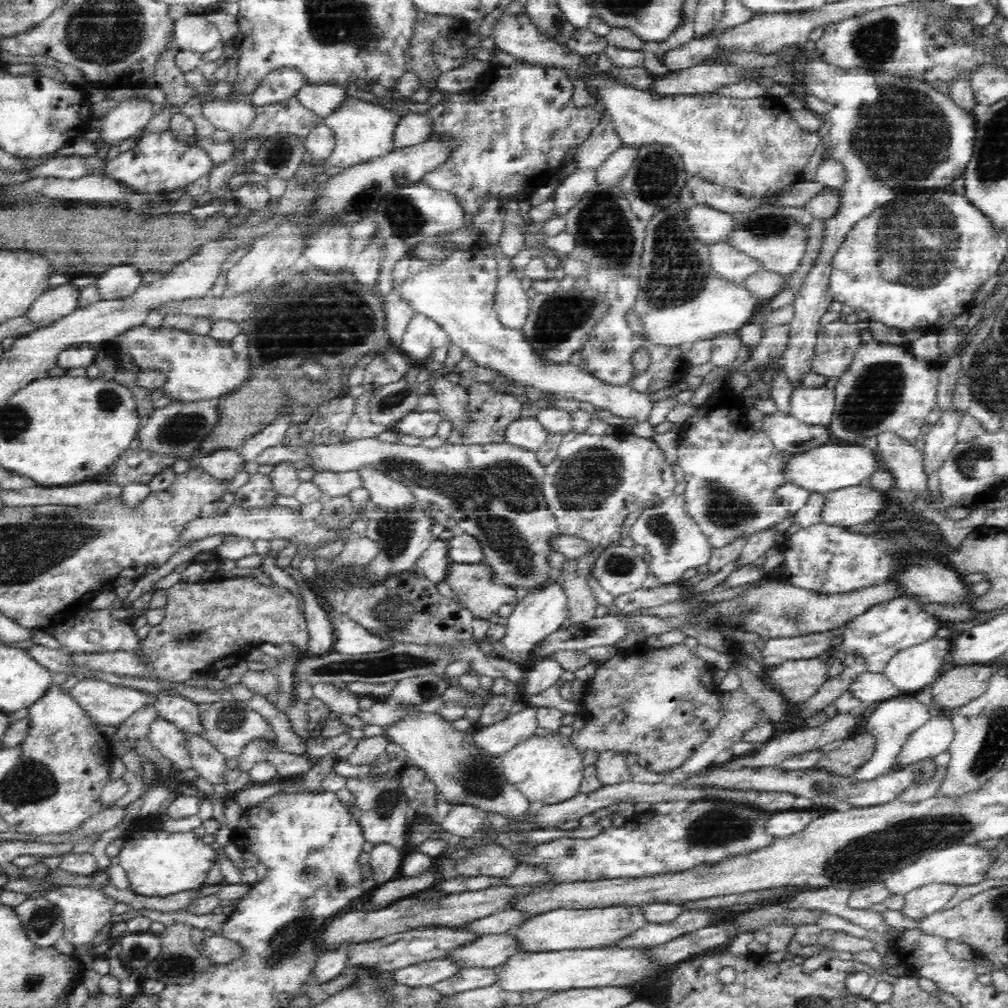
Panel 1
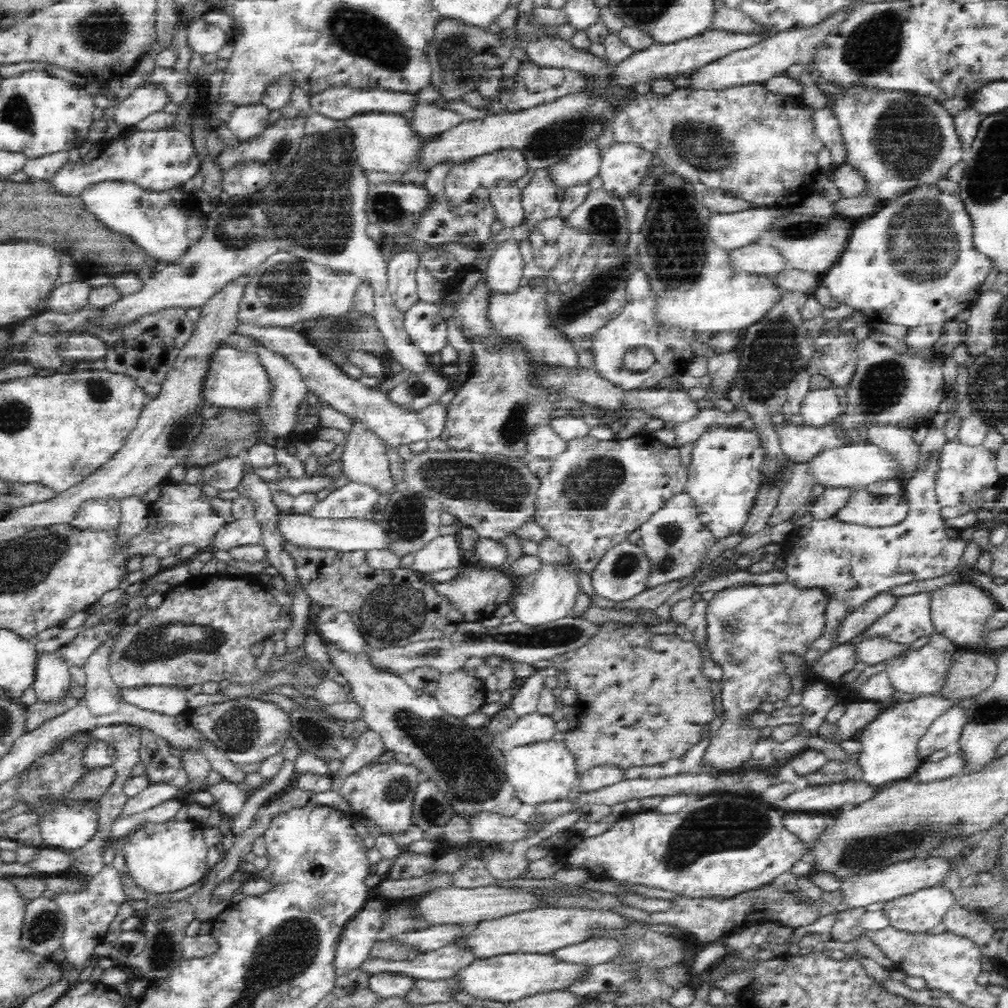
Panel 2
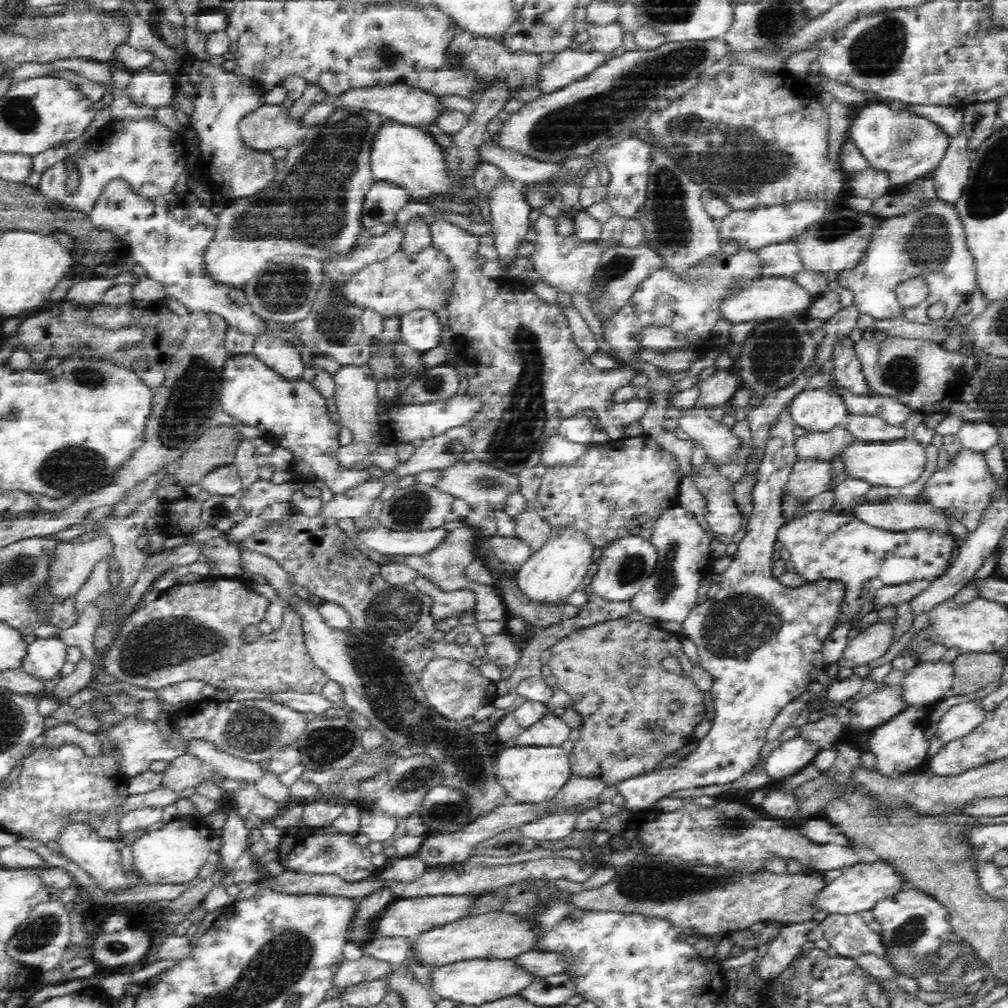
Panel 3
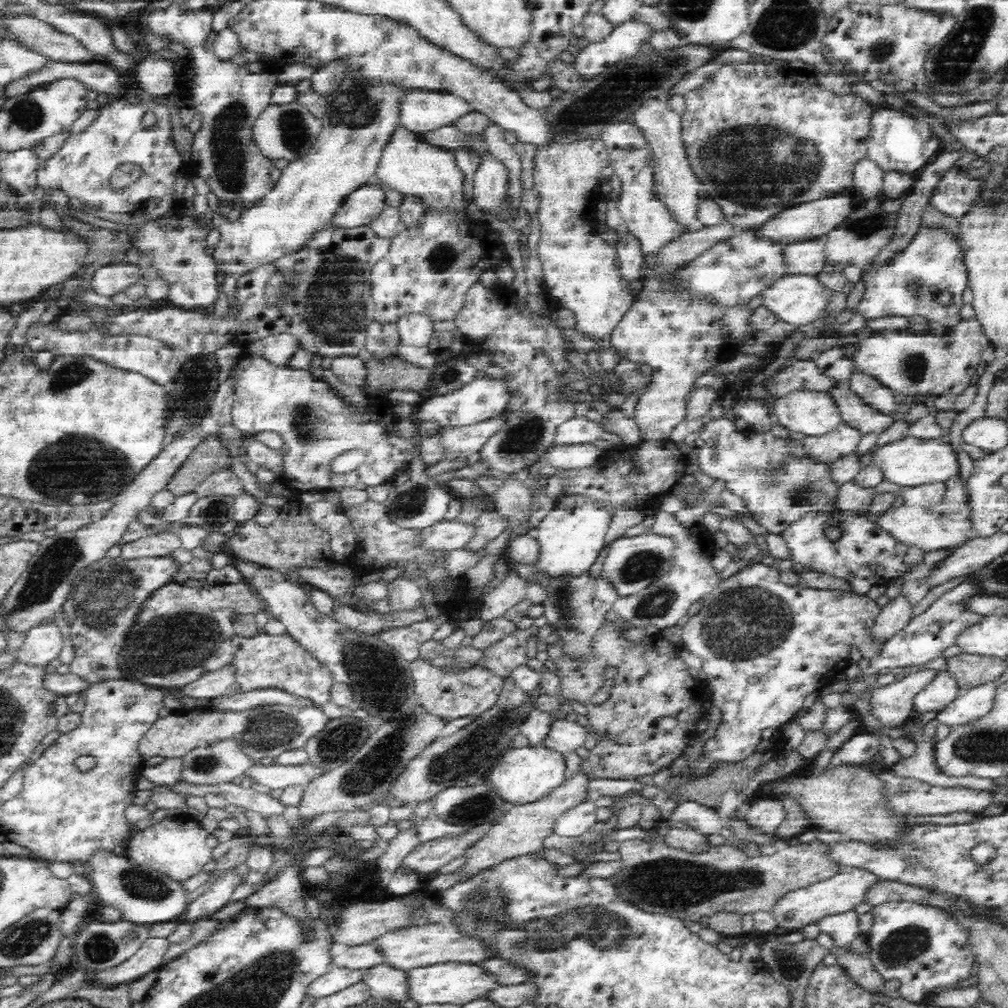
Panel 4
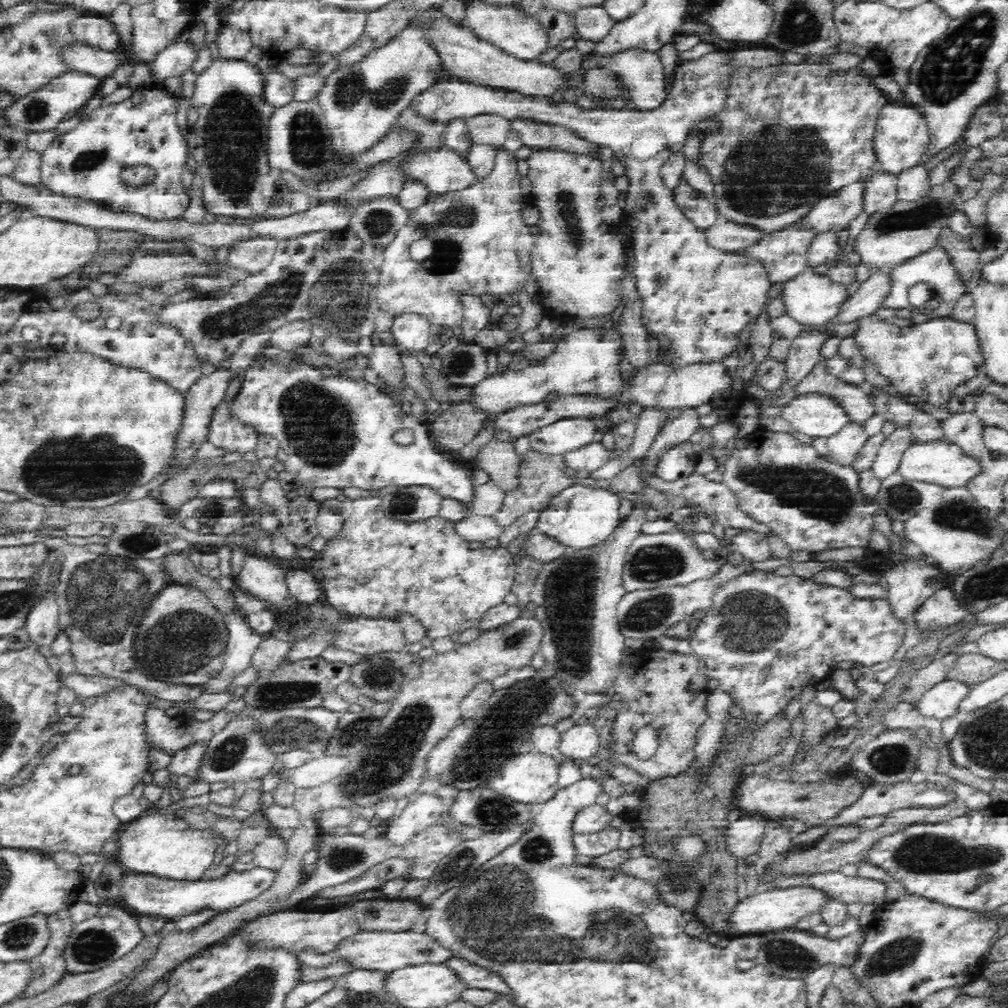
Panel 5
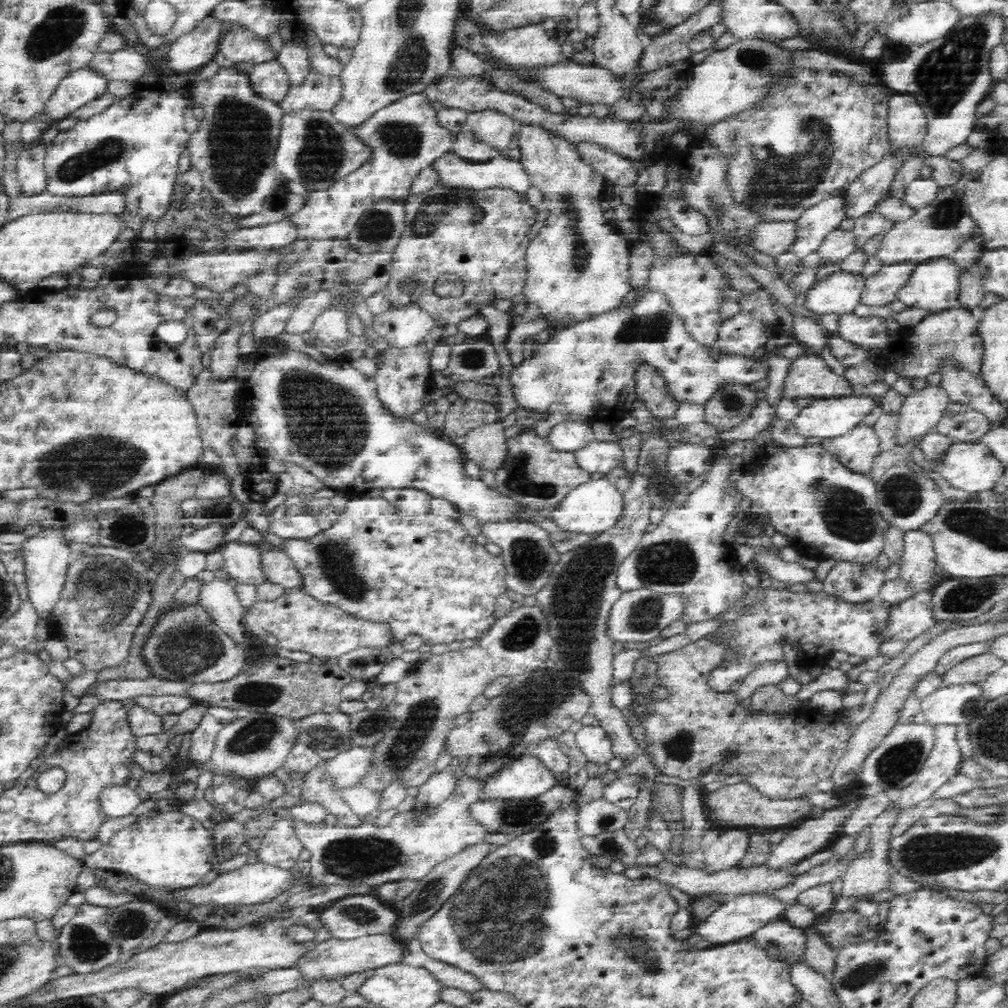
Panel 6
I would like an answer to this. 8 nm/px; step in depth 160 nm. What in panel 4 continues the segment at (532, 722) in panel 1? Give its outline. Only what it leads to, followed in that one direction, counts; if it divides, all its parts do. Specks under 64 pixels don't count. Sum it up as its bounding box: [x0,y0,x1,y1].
[547,717,589,755]

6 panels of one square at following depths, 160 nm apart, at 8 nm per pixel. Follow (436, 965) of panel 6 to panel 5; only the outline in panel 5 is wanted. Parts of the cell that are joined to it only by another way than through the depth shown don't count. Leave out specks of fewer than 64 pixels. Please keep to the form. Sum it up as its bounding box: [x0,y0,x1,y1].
[442,958,515,1003]

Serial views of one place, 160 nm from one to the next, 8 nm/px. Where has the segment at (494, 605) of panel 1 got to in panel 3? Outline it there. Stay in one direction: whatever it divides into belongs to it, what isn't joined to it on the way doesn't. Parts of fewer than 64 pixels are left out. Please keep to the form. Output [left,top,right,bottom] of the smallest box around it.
[413,576,475,620]

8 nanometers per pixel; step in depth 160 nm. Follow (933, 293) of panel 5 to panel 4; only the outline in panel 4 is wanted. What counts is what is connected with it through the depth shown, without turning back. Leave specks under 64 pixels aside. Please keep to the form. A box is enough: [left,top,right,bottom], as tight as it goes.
[857,226,968,325]

